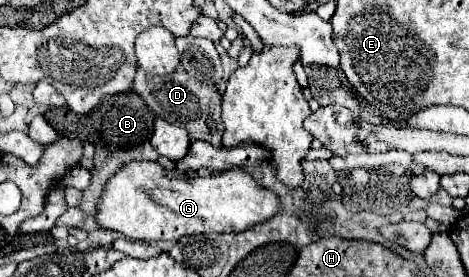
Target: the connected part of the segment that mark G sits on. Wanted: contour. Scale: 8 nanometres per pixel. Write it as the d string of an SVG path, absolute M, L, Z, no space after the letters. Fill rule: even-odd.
M131 162L107 182L99 200L97 222L103 228L125 234L129 240L151 244L195 234L237 234L271 220L279 208L279 196L259 186L241 168L207 178L189 178L177 170L165 170L157 162Z

